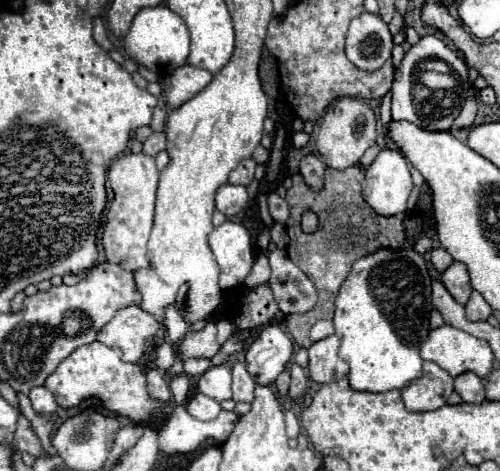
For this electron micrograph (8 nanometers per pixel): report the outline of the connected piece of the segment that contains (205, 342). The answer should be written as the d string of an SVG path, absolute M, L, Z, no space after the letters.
M208 321L202 331L190 331L186 333L176 345L174 345L174 357L186 361L190 357L214 357L218 353L220 345L216 341L216 325Z

